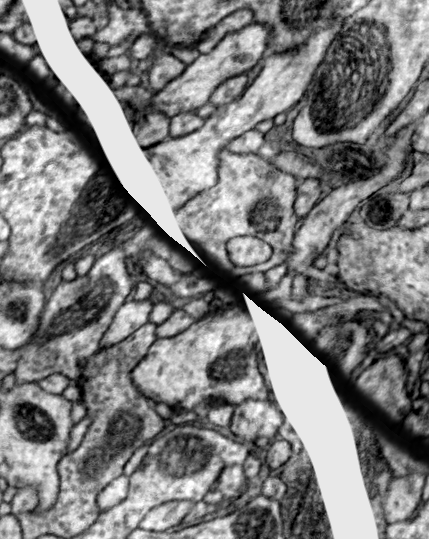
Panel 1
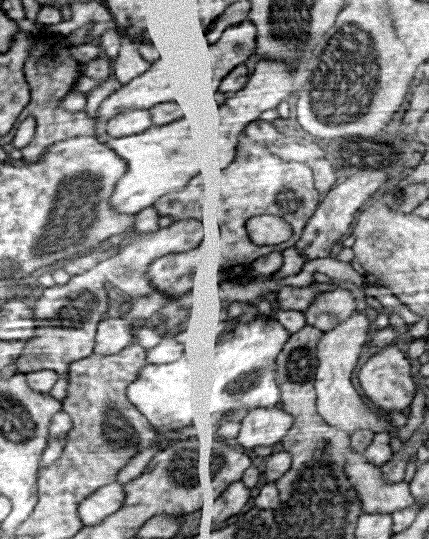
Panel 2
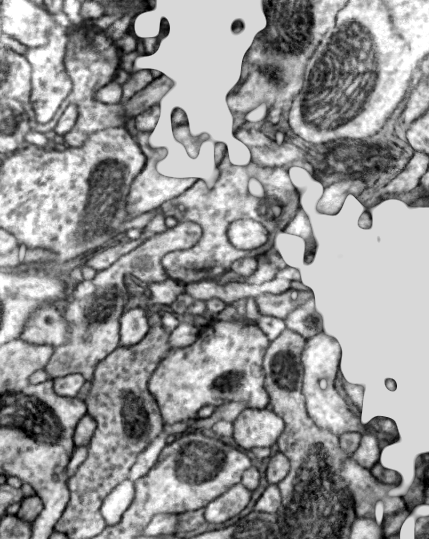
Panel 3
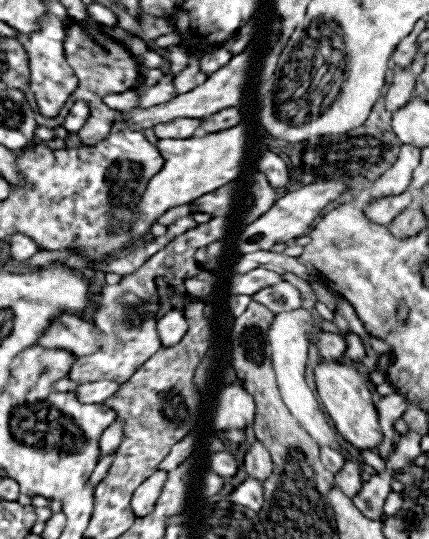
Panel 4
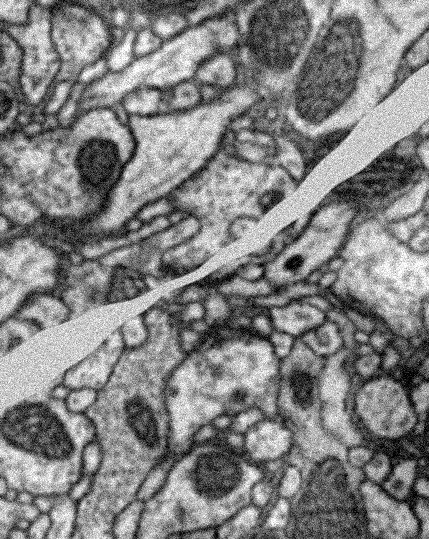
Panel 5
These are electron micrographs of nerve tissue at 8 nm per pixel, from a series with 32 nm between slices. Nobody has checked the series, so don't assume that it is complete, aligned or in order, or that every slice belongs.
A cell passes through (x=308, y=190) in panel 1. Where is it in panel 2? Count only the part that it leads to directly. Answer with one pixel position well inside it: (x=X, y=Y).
(x=325, y=177)

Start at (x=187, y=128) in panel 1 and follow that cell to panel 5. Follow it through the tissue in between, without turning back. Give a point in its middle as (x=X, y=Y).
(x=183, y=98)

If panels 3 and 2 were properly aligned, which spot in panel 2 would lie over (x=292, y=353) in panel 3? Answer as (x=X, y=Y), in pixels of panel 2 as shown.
(x=311, y=348)

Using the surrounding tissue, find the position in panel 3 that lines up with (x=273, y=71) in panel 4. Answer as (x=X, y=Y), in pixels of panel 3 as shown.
(x=303, y=74)

